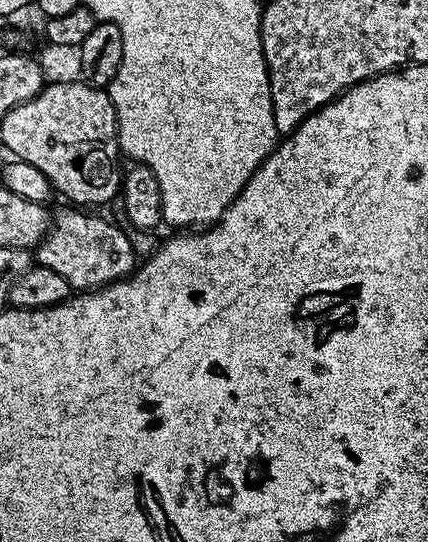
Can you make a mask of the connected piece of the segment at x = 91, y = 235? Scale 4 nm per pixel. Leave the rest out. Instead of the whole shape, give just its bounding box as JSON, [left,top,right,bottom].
[34,206,138,290]

